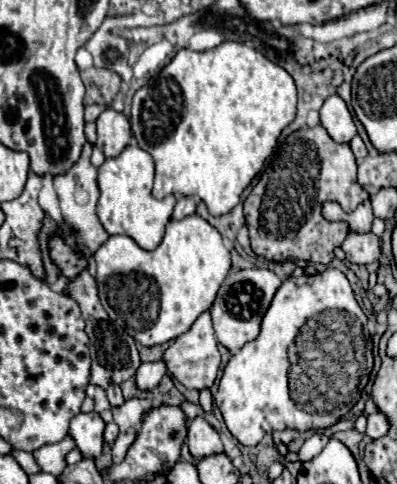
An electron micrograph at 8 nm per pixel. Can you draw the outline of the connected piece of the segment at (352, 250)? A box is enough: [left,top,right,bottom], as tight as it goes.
[342,231,380,265]

